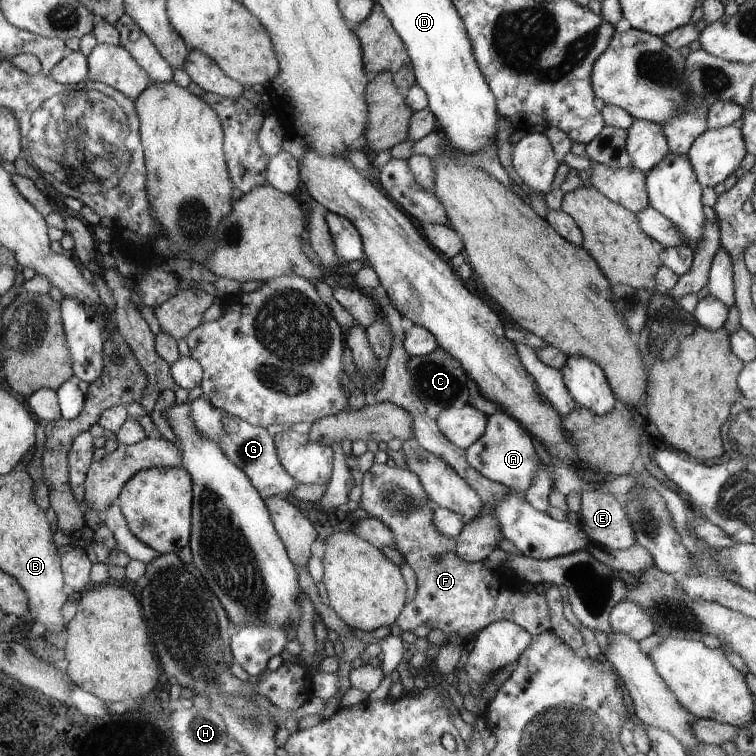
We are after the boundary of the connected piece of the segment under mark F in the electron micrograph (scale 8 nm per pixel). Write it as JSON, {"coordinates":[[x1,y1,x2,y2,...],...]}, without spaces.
{"coordinates":[[374,463,372,468,363,474,361,500,353,506,362,508,370,518,380,520,386,528,392,530,394,548,402,554,416,575,417,587,412,595,412,600,408,600,407,608,389,627,388,636,401,635,403,632,414,630,426,622,429,622,431,630,440,630,447,639,465,640,474,638,488,625,501,620,519,623,534,638,550,628,548,606,546,606,546,598,544,598,545,592,538,592,535,588,531,588,522,594,512,592,512,590,508,590,508,594,504,594,502,584,490,576,490,569,485,566,484,562,468,562,466,559,460,558,457,553,457,538,448,538,448,536,440,534,440,530,436,530,435,505,431,503,431,498,428,497,419,476,415,472,411,472,404,466,390,467,386,463]]}

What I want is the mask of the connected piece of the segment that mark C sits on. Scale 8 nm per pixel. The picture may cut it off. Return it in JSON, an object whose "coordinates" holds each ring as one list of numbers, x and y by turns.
{"coordinates":[[438,347,426,356,410,357,408,360,408,370,412,376,414,392,425,404,426,414,436,420,442,410,448,407,462,407,468,403,468,380,467,372,462,365]]}

